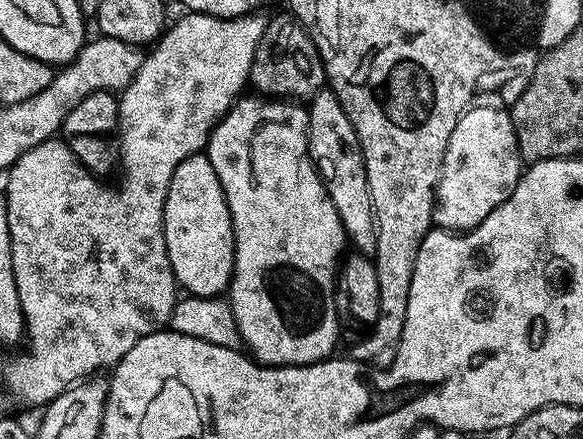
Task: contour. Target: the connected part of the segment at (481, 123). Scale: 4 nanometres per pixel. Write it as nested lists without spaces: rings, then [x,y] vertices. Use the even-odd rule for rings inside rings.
[[[490,104],[467,108],[456,122],[456,130],[452,130],[452,138],[448,138],[434,194],[433,227],[446,228],[450,232],[472,231],[476,226],[480,226],[480,222],[484,222],[484,218],[488,218],[488,214],[492,214],[492,210],[496,210],[496,206],[503,204],[513,194],[523,171],[524,161],[518,155],[518,139],[509,111],[505,107],[493,108]]]

